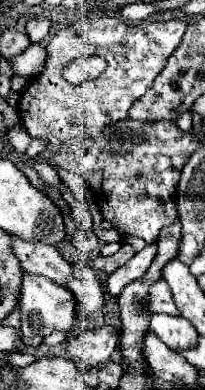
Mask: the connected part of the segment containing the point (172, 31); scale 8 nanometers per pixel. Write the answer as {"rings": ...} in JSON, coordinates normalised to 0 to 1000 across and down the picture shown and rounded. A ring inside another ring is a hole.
{"rings":[[[459,44],[293,74],[224,115],[224,131],[244,136],[224,182],[127,218],[88,269],[98,305],[137,341],[156,351],[234,356],[234,382],[205,403],[254,413],[312,362],[380,351],[400,336],[468,351],[517,321],[605,305],[644,264],[741,223],[751,197],[800,177],[800,162],[878,115],[907,69],[917,54],[888,49],[615,64],[566,44]],[[380,141],[488,141],[517,151],[527,172],[478,203],[400,218],[322,213],[302,172]]]}

